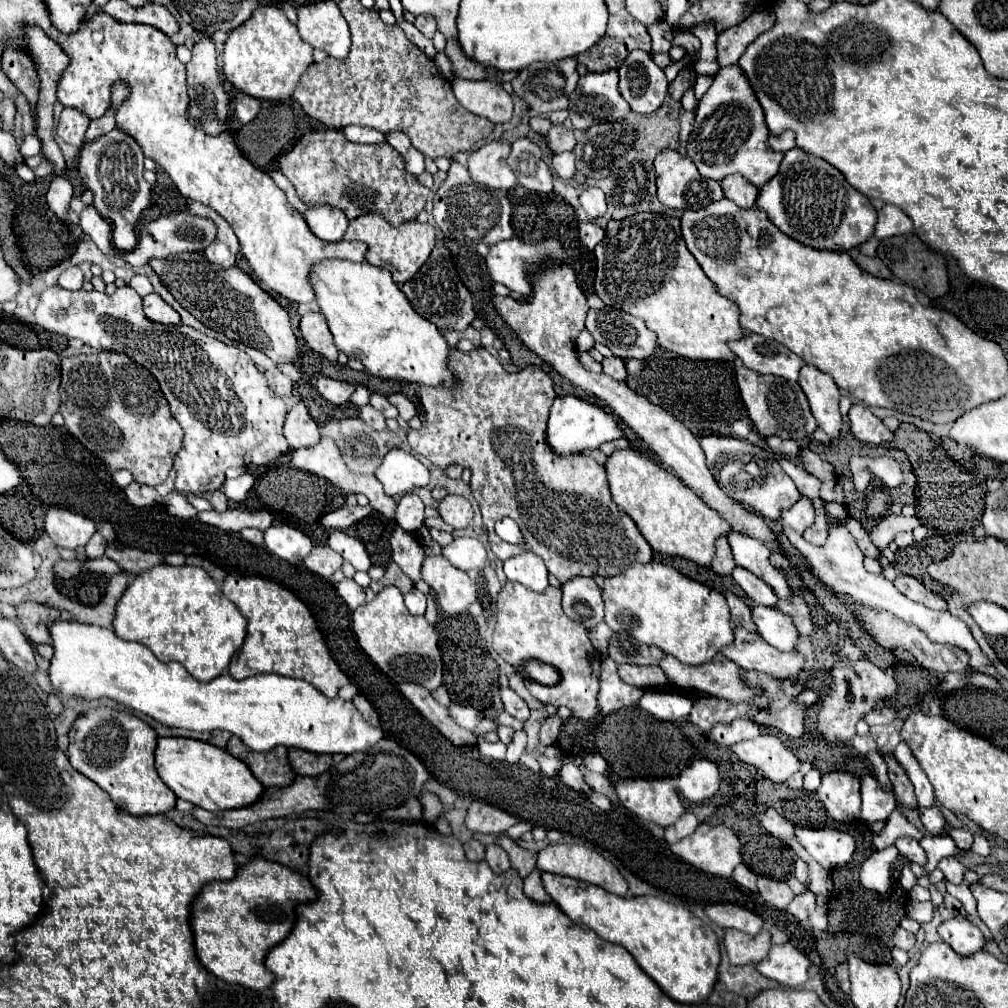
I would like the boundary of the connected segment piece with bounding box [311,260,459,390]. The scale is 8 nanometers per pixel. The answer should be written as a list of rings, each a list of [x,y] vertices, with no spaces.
[[[323,260],[315,266],[315,294],[327,318],[335,346],[349,358],[359,360],[367,372],[385,380],[417,382],[423,386],[443,386],[457,390],[457,376],[449,368],[451,346],[433,322],[423,320],[393,284],[389,272],[367,262]]]

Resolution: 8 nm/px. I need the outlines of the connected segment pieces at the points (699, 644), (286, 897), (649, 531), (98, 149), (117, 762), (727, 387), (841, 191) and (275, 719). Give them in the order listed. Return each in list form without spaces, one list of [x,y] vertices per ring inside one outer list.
[[[651,562],[605,578],[603,602],[605,624],[613,632],[627,632],[643,644],[659,646],[684,664],[705,664],[721,648],[733,644],[733,622],[725,598],[717,590],[681,576],[671,566]]]
[[[253,856],[239,866],[233,880],[205,884],[191,902],[189,924],[199,962],[223,982],[251,990],[269,988],[273,974],[265,968],[265,954],[291,932],[295,906],[315,900],[315,896],[315,888],[311,888],[307,876],[301,876],[283,864]]]
[[[631,448],[615,450],[607,458],[605,470],[615,504],[633,518],[655,554],[681,556],[699,566],[711,564],[711,558],[715,556],[715,540],[729,534],[731,524],[701,498],[697,498],[689,488],[685,488],[685,484],[673,472],[659,468],[655,462]]]
[[[113,128],[109,134],[103,134],[91,142],[87,142],[81,148],[77,170],[79,170],[85,186],[95,194],[93,206],[97,208],[97,212],[101,212],[101,216],[113,224],[113,246],[121,252],[133,250],[137,244],[135,226],[137,226],[139,214],[149,206],[149,192],[151,192],[151,186],[143,180],[143,150],[141,150],[141,146],[127,132]]]
[[[111,708],[91,710],[85,718],[77,718],[69,732],[69,762],[99,788],[103,788],[111,800],[129,814],[167,814],[175,808],[175,792],[157,776],[153,766],[153,752],[157,734],[137,716],[117,712]]]
[[[665,350],[661,354],[663,356],[651,356],[645,362],[637,359],[626,362],[629,376],[625,382],[629,388],[635,390],[635,394],[641,394],[653,404],[669,410],[695,436],[723,434],[761,442],[761,436],[753,428],[741,402],[731,362],[693,362]]]
[[[793,148],[785,154],[779,172],[759,188],[757,204],[769,220],[789,238],[817,250],[853,250],[875,232],[877,210],[825,160]]]
[[[59,620],[49,626],[49,634],[53,640],[49,680],[53,690],[67,698],[109,698],[165,726],[197,732],[227,730],[257,752],[269,752],[283,744],[319,754],[353,754],[369,750],[383,738],[383,730],[365,724],[351,702],[327,698],[303,680],[279,674],[257,674],[237,682],[225,672],[211,682],[199,682],[181,664],[159,662],[147,646],[125,642],[109,628]]]

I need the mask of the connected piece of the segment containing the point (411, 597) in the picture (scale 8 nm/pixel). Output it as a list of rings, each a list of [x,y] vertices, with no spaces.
[[[417,588],[409,590],[405,594],[405,606],[411,614],[425,614],[425,594],[419,592]]]

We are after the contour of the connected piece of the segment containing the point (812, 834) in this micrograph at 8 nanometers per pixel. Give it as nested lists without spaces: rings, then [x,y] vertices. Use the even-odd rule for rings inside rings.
[[[797,828],[795,836],[799,844],[827,870],[851,862],[851,856],[855,852],[855,840],[847,832],[835,828]]]

